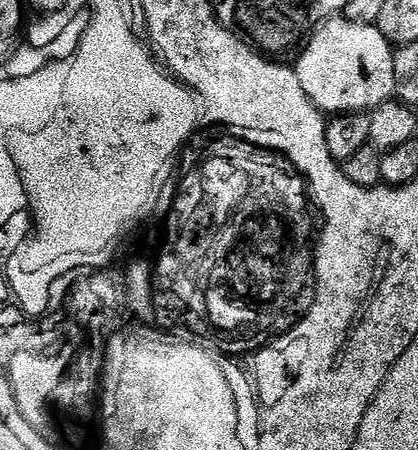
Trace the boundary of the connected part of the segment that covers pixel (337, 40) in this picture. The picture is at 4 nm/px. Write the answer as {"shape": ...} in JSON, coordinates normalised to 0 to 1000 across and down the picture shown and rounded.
{"shape":[[[794,38],[782,49],[766,51],[744,71],[730,102],[713,116],[718,118],[715,133],[701,140],[701,156],[720,198],[766,247],[775,251],[878,251],[947,209],[945,113],[940,98],[916,80],[895,49],[856,51],[849,42],[821,40],[830,38]]]}

